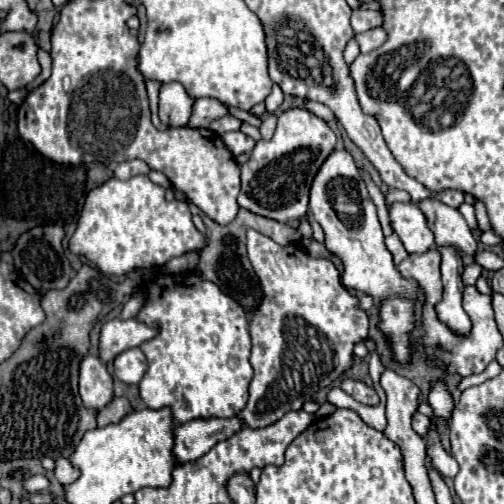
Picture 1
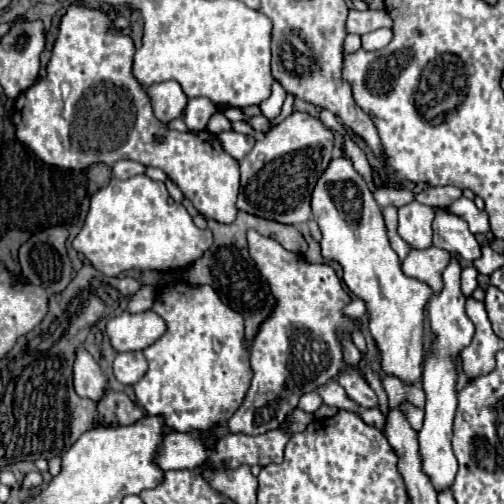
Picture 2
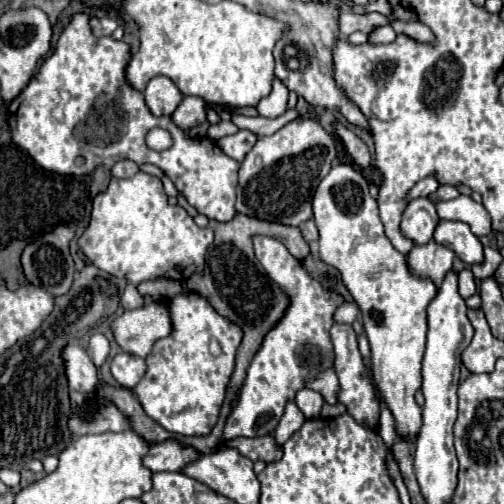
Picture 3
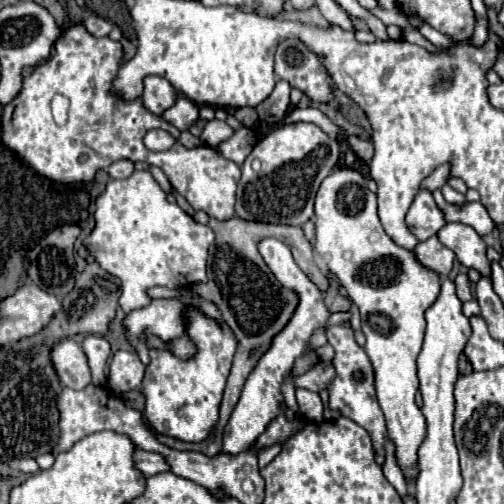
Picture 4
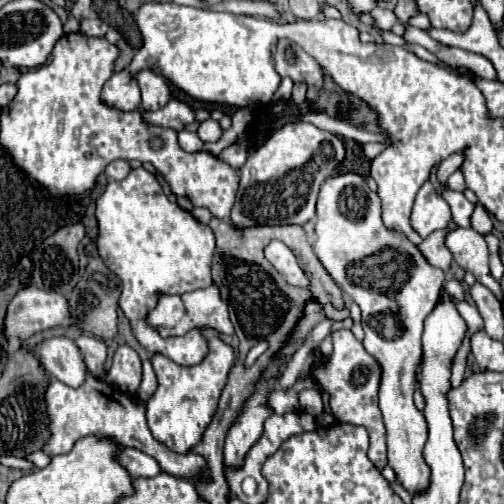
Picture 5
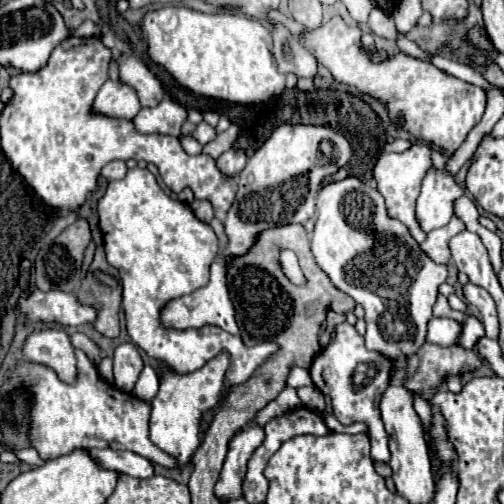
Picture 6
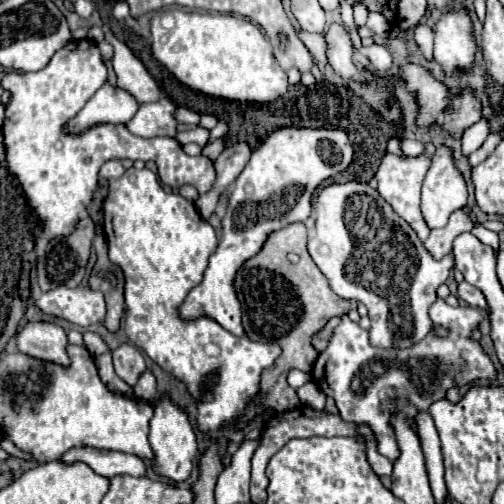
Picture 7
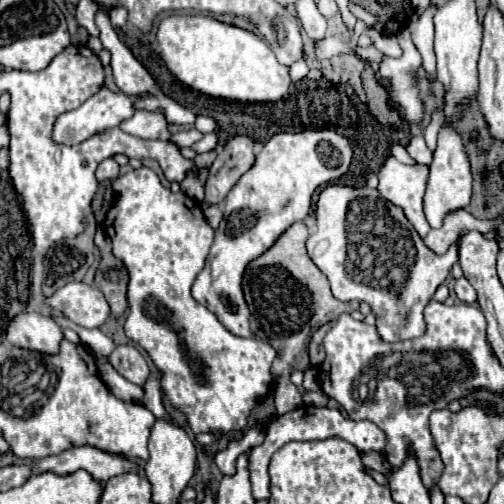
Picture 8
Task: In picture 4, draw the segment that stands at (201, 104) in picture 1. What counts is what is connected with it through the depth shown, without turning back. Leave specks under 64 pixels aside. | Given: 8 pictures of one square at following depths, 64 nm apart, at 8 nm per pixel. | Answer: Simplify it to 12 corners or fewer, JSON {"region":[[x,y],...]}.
{"region":[[180,96],[162,118],[178,130],[198,120],[198,106]]}

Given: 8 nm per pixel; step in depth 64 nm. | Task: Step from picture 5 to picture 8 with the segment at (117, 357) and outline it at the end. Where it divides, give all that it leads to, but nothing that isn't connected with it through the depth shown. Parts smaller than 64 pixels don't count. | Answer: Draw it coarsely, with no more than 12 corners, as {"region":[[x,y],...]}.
{"region":[[118,346],[110,364],[120,376],[144,384],[150,376],[138,348]]}

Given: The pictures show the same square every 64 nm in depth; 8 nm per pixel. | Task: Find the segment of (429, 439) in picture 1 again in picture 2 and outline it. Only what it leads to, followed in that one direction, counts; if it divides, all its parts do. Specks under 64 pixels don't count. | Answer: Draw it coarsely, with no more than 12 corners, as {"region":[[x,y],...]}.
{"region":[[460,264],[428,302],[422,468],[436,492],[454,484],[456,358],[474,336]]}

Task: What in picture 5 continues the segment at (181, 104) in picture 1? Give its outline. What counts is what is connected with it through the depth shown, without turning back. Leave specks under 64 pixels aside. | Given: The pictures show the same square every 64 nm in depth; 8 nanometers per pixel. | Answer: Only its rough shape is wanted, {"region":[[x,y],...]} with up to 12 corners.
{"region":[[136,74],[142,110],[162,108],[170,88],[160,74]]}

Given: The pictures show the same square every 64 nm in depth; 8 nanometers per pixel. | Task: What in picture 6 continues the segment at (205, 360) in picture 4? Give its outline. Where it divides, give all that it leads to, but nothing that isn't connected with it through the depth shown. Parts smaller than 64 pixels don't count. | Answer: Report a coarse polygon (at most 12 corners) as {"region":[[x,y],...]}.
{"region":[[230,362],[174,370],[152,400],[150,440],[180,472],[200,446],[202,414],[220,402]]}

